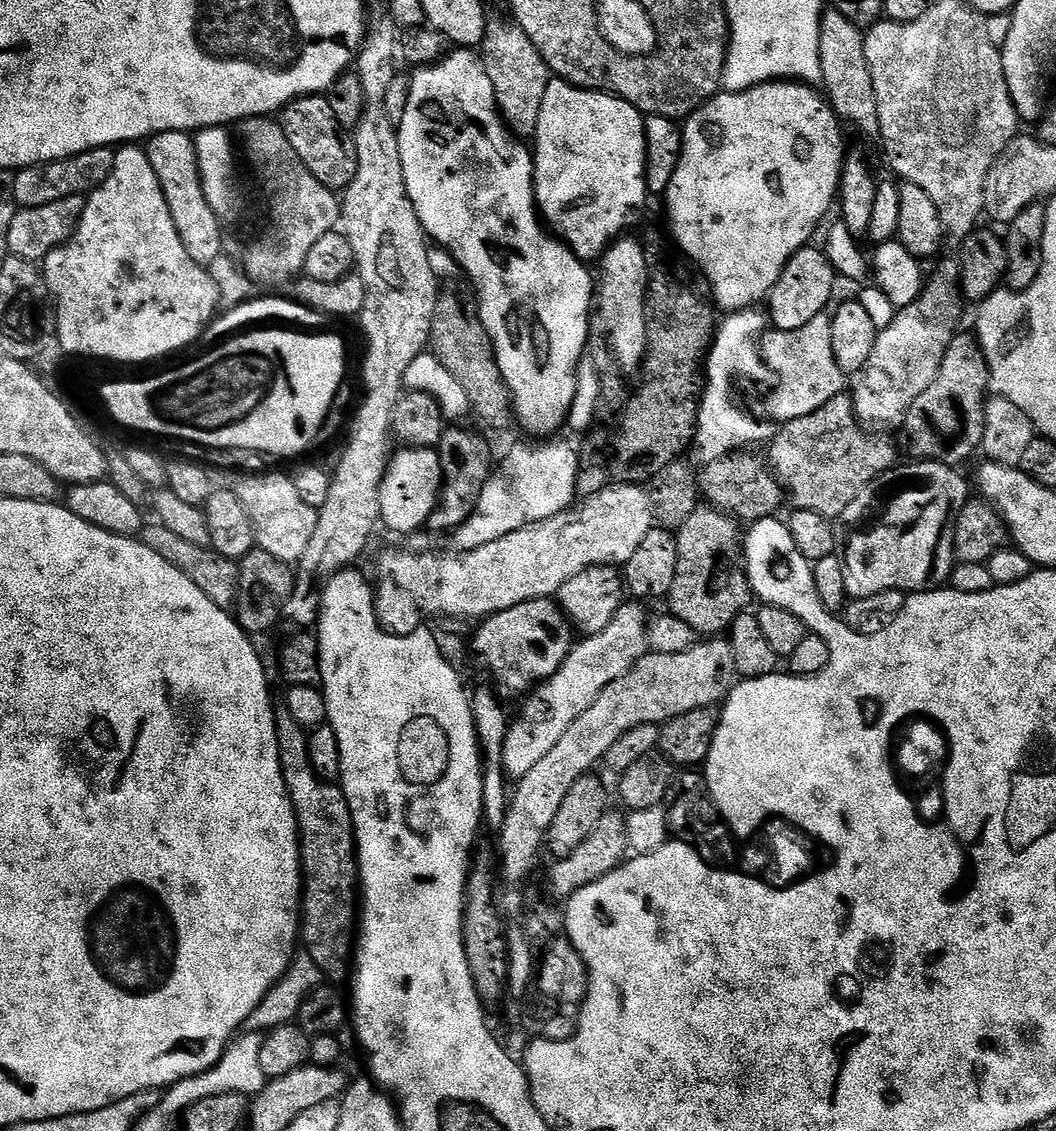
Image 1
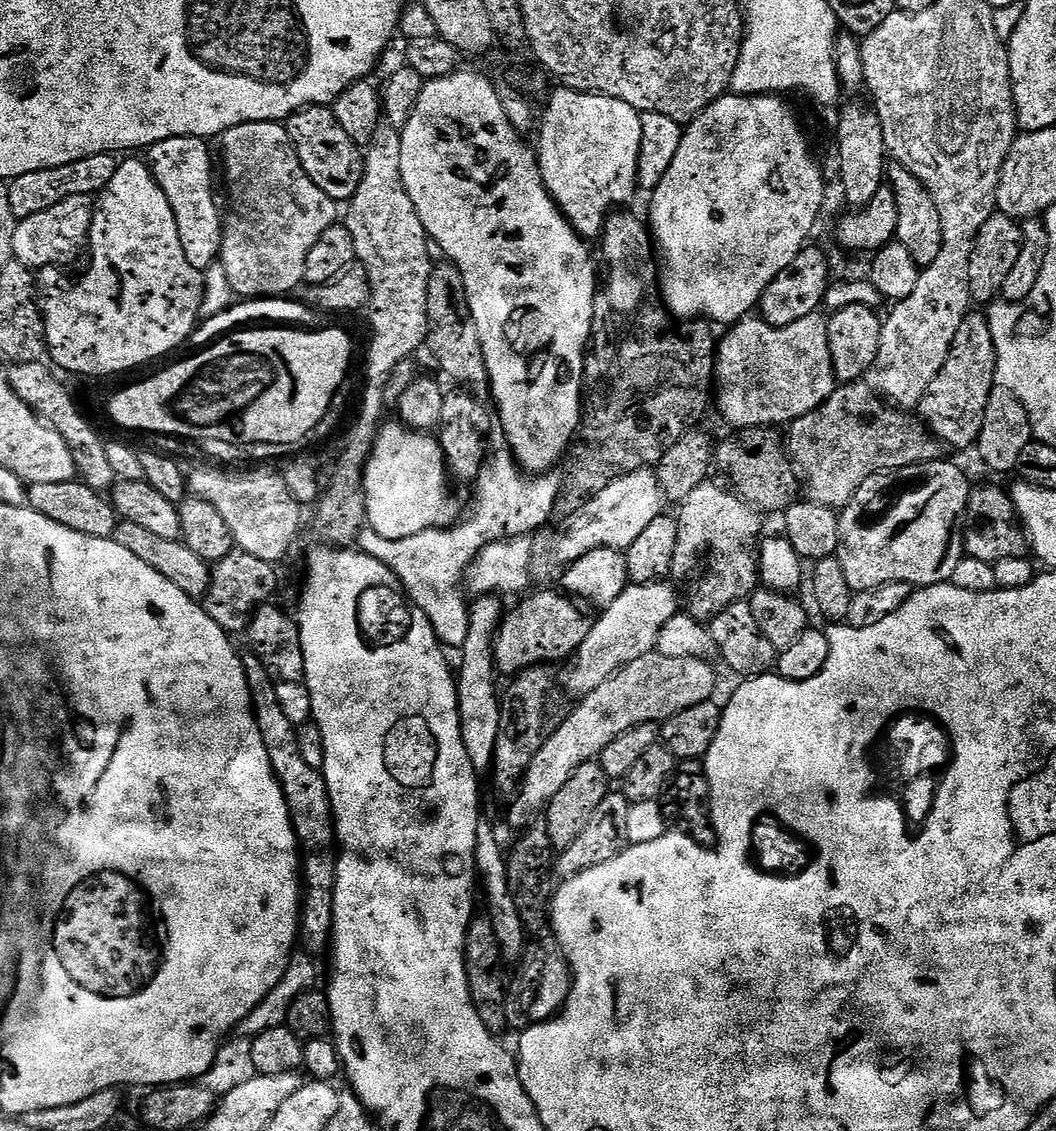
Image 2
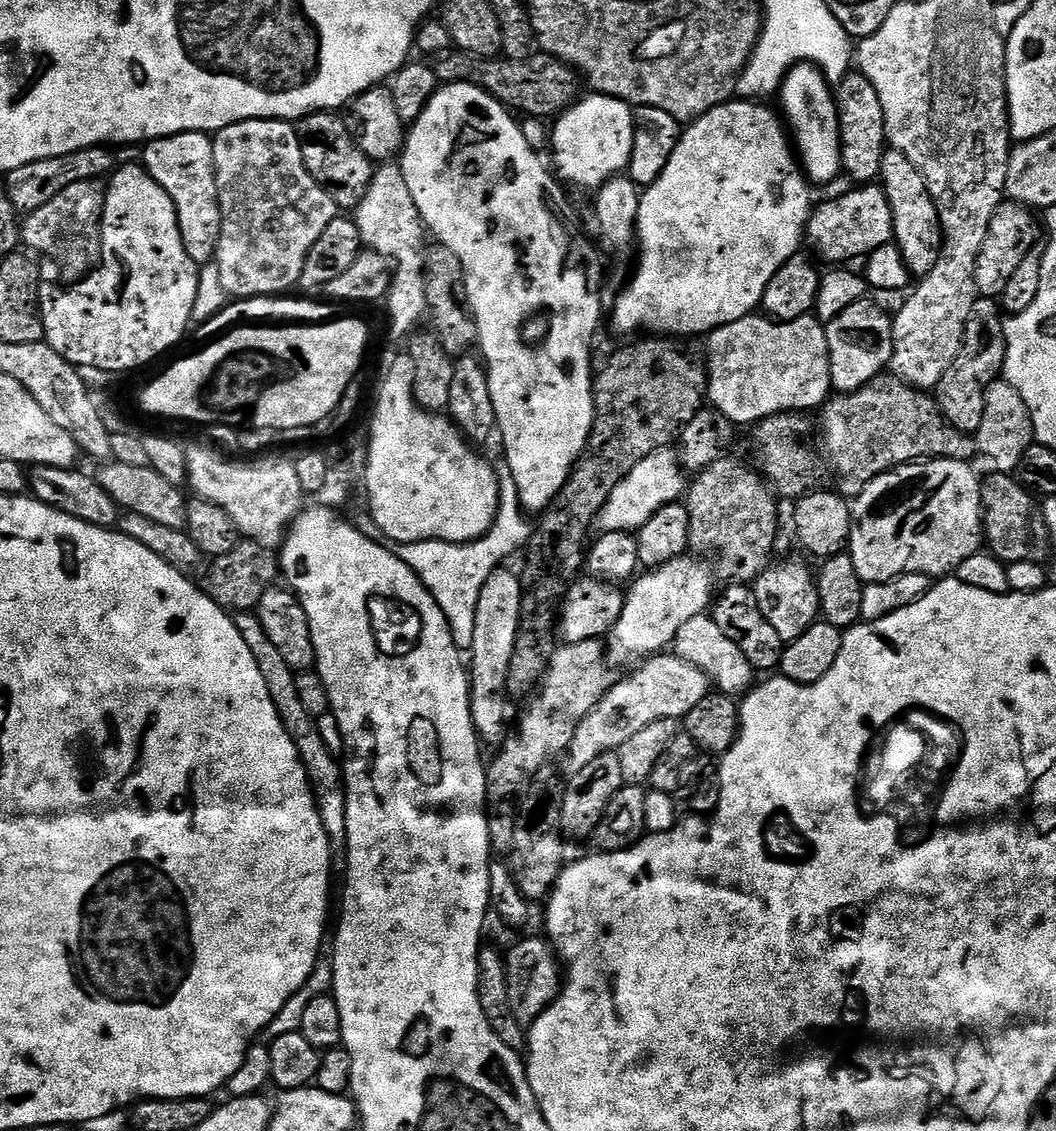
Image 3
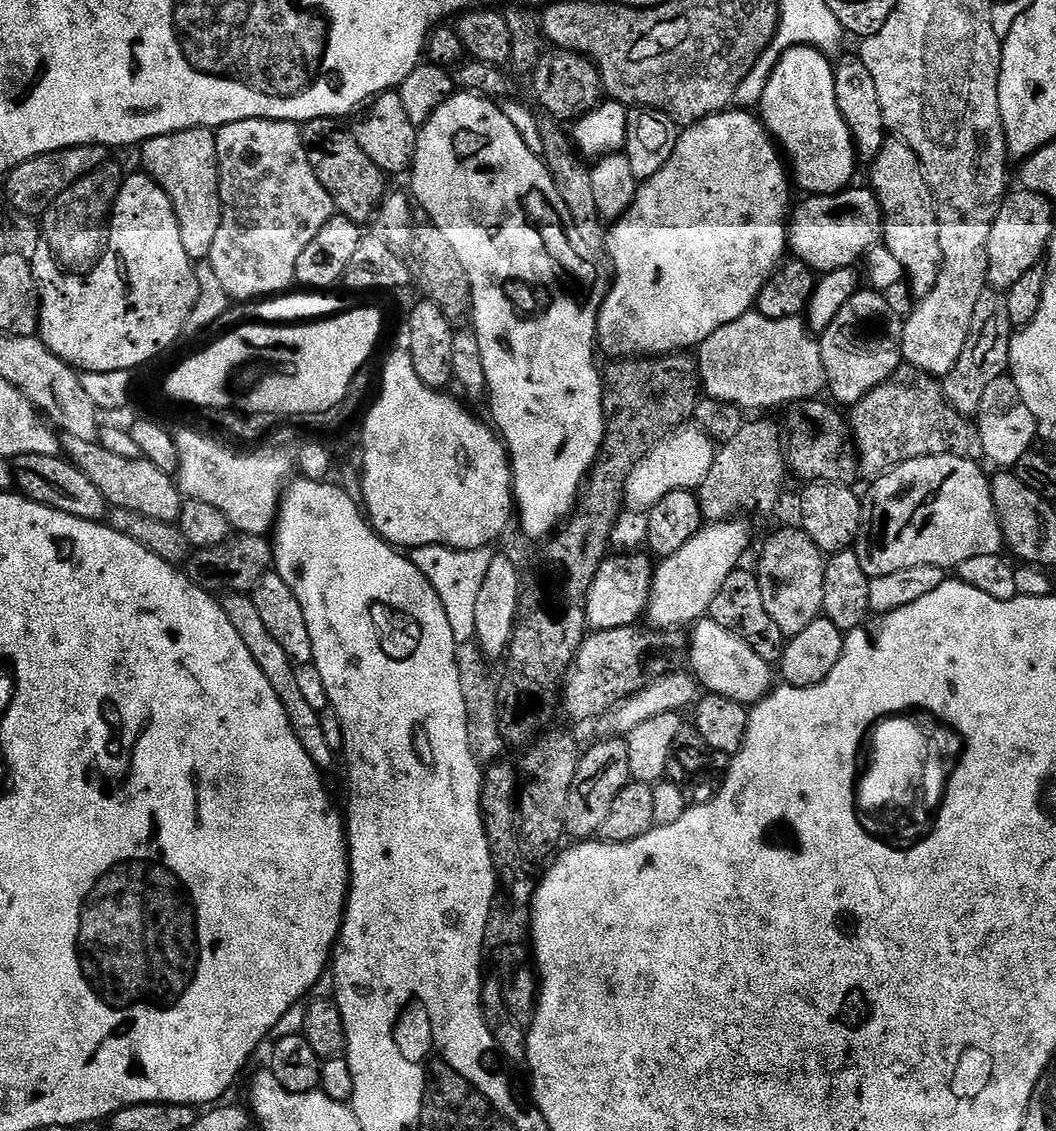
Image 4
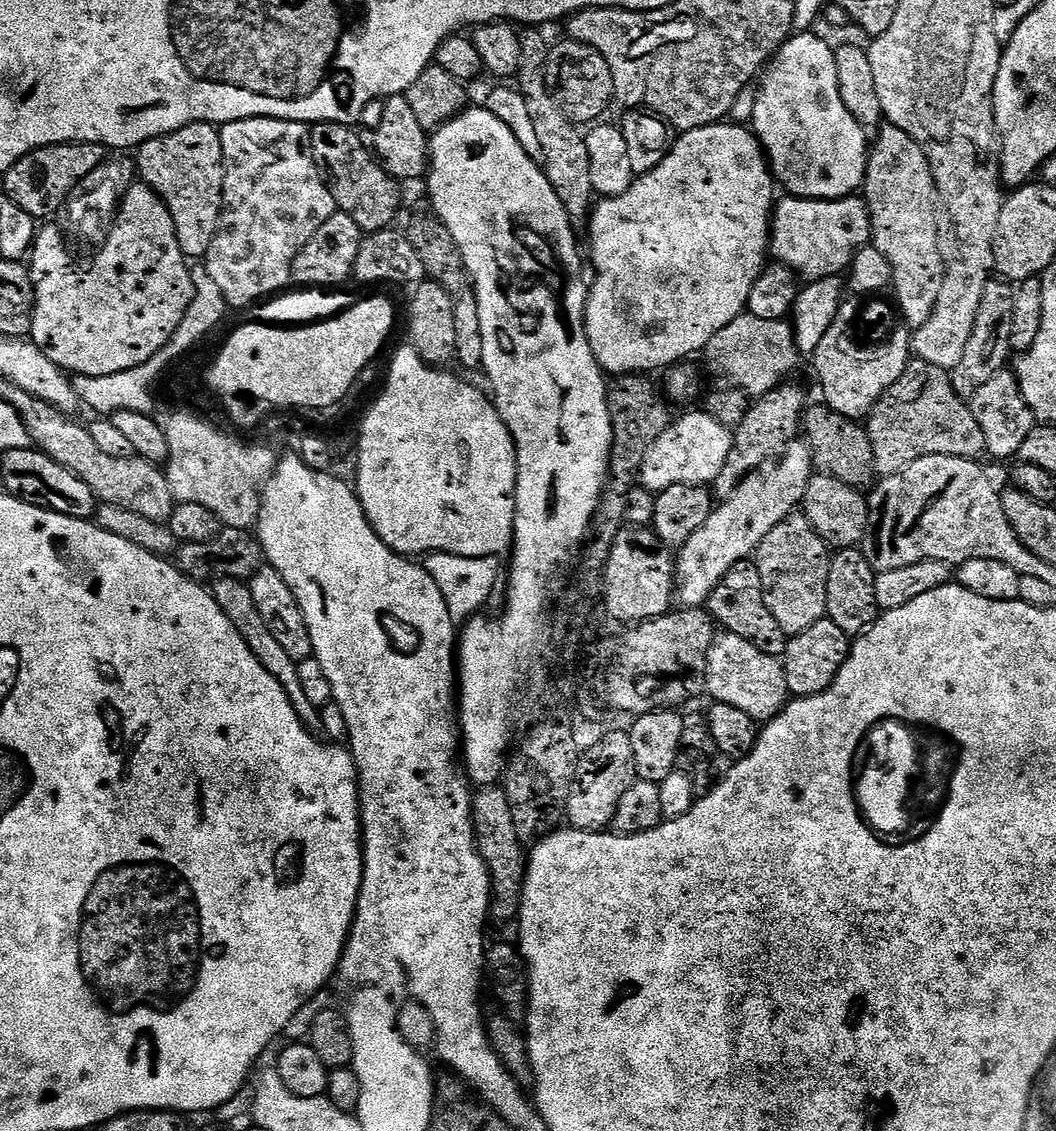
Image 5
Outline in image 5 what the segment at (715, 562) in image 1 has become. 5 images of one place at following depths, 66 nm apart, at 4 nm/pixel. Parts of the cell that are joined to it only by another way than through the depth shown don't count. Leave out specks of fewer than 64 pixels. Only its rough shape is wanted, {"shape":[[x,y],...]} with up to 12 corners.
{"shape":[[780,384],[735,427],[714,485],[728,496],[783,456],[802,428],[803,390]]}

